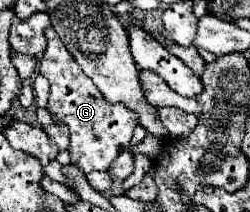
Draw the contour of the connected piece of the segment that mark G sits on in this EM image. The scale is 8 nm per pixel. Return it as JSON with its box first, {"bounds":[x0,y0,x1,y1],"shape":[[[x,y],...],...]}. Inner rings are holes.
{"bounds":[38,29,138,173],"shape":[[[46,29],[44,33],[48,47],[38,61],[38,73],[50,81],[50,99],[48,107],[56,121],[62,121],[70,129],[70,157],[72,163],[82,169],[82,173],[90,171],[106,171],[110,163],[118,157],[118,153],[130,145],[132,131],[138,125],[138,119],[124,105],[110,105],[100,95],[98,87],[88,79],[74,57],[64,49],[62,41],[54,33],[54,29]]]}

